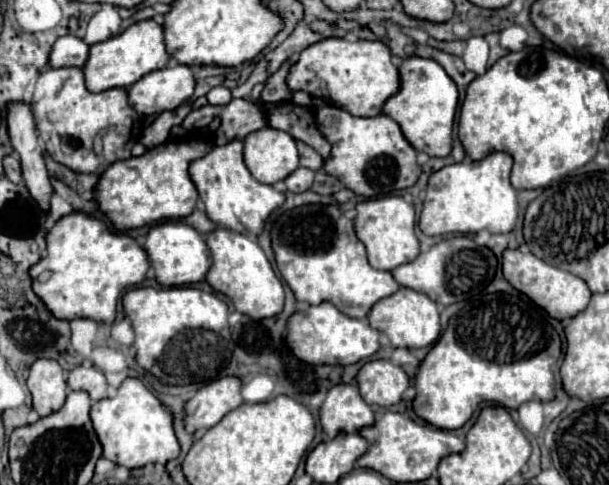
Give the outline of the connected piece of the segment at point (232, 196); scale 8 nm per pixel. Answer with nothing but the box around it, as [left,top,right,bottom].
[189,140,285,236]

